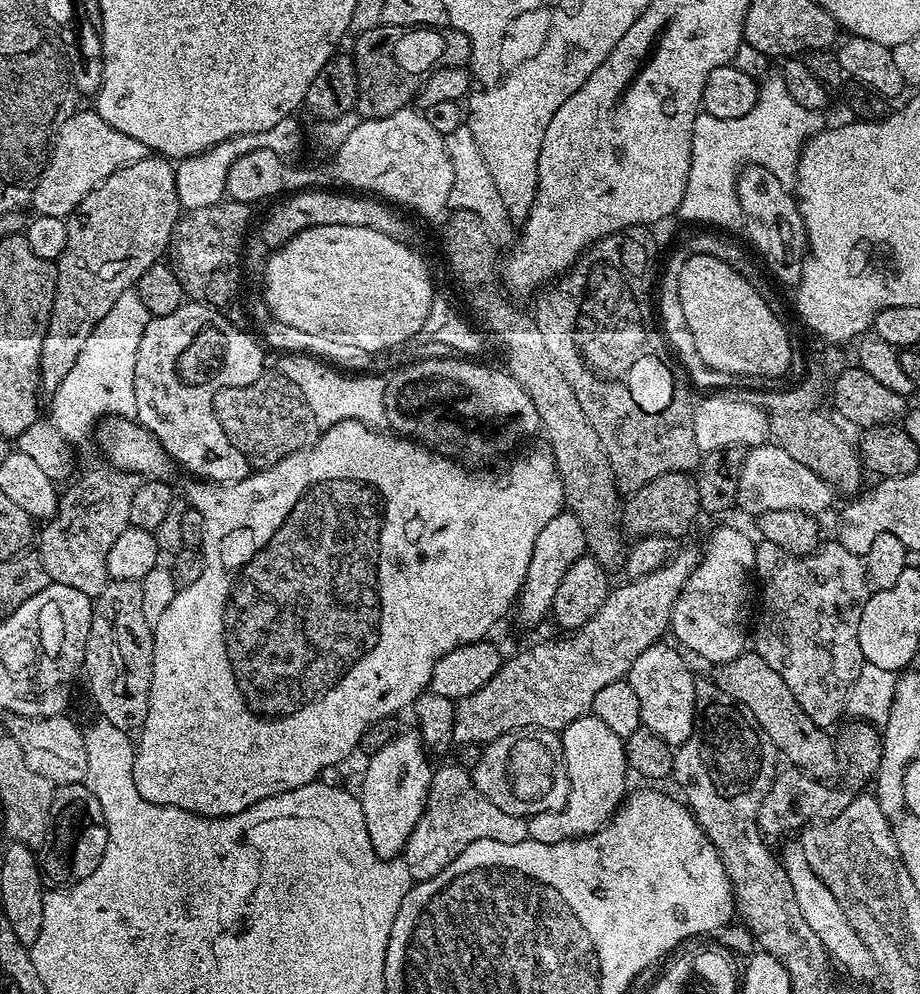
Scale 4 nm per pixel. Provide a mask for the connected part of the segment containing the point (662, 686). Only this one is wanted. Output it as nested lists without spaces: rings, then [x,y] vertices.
[[[664,643],[646,646],[646,650],[642,650],[634,658],[626,679],[630,686],[634,686],[634,694],[638,694],[641,725],[654,730],[654,734],[658,734],[658,738],[662,738],[667,744],[678,746],[686,742],[686,738],[690,738],[692,723],[696,720],[698,680],[697,677],[692,677],[687,662],[680,657],[681,649],[671,648]]]

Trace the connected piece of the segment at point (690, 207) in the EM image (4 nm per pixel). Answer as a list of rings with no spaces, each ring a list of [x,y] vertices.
[[[707,114],[697,115],[692,131],[690,178],[686,182],[686,190],[680,203],[679,219],[697,220],[700,224],[717,224],[720,228],[739,229],[745,221],[736,193],[736,178],[741,167],[747,164],[763,164],[764,168],[774,174],[774,178],[778,178],[778,182],[791,185],[796,178],[800,149],[811,136],[824,131],[826,127],[824,118],[820,114],[797,114],[794,118],[786,118],[783,114],[753,114],[733,120],[723,120]]]

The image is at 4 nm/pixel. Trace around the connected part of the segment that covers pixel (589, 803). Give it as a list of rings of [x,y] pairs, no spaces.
[[[589,714],[570,722],[570,726],[563,729],[562,739],[564,760],[568,763],[570,774],[570,794],[561,812],[527,817],[528,834],[534,842],[557,844],[590,835],[597,828],[604,827],[626,795],[624,779],[630,776],[630,769],[624,757],[624,741],[614,734],[614,730],[610,730],[610,726],[598,722],[596,716]]]

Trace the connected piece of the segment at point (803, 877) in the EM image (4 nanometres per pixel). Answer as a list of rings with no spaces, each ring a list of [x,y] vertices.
[[[798,842],[788,845],[783,854],[780,854],[780,861],[784,865],[787,877],[790,878],[791,886],[794,888],[802,918],[809,923],[810,930],[818,935],[818,940],[822,942],[829,957],[839,967],[841,964],[850,975],[856,978],[864,978],[871,971],[873,972],[874,965],[869,948],[858,937],[854,928],[850,926],[846,914],[842,911],[842,906],[839,905],[834,894],[830,892],[829,887],[814,874],[813,868],[809,866],[809,860],[803,845]]]

